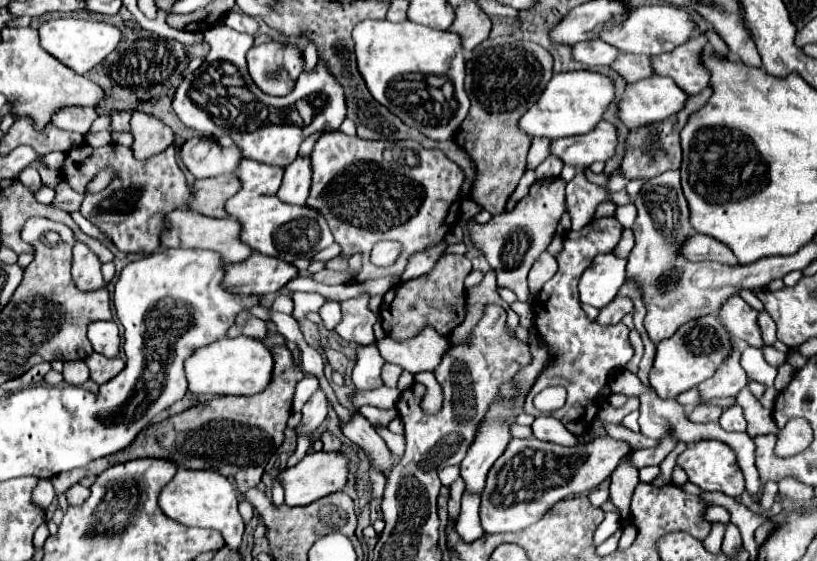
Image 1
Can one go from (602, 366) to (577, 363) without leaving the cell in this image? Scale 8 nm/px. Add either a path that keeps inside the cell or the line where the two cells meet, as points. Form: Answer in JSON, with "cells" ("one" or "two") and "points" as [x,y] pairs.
{"cells":"one","points":[[598,368]]}

